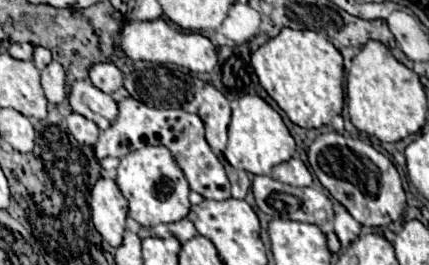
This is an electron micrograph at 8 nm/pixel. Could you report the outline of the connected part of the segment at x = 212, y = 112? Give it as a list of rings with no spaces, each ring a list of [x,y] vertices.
[[[153,66],[147,70],[135,70],[135,72],[127,74],[125,88],[135,100],[139,100],[147,106],[153,106],[153,108],[167,108],[167,106],[179,108],[181,106],[185,112],[199,114],[205,124],[205,138],[207,138],[209,146],[219,157],[223,156],[223,150],[227,144],[227,126],[229,126],[231,108],[229,108],[229,100],[217,88],[213,88],[209,82],[193,78],[191,74],[181,74],[179,70],[169,70],[165,66]]]

